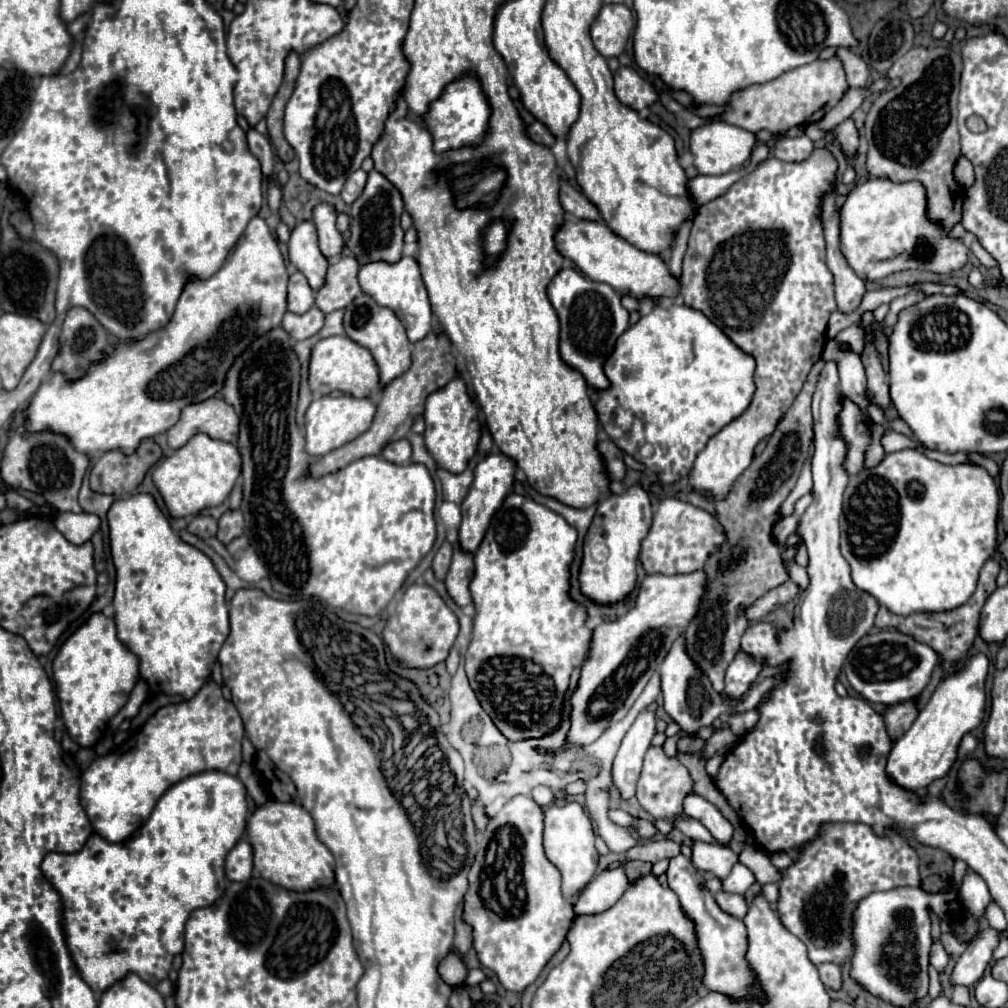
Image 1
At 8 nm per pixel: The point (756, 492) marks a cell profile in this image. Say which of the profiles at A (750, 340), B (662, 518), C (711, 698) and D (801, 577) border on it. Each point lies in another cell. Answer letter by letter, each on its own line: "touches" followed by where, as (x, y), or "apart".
A: touches (796, 396)
B: touches (721, 542)
C: touches (692, 660)
D: touches (785, 571)

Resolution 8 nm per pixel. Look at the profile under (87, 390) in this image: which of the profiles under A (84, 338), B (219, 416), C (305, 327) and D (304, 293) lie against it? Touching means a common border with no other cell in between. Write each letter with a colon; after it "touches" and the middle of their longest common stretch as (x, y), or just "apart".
A: touches (76, 378)
B: touches (184, 407)
C: touches (282, 317)
D: touches (287, 290)

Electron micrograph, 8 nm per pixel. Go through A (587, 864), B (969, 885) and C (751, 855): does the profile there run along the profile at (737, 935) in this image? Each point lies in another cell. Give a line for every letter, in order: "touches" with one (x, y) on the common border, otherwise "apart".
A: apart
B: apart
C: apart

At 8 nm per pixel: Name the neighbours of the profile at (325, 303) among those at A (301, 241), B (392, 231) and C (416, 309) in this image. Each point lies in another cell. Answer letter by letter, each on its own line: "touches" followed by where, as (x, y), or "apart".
A: touches (324, 277)
B: touches (354, 258)
C: touches (357, 279)

